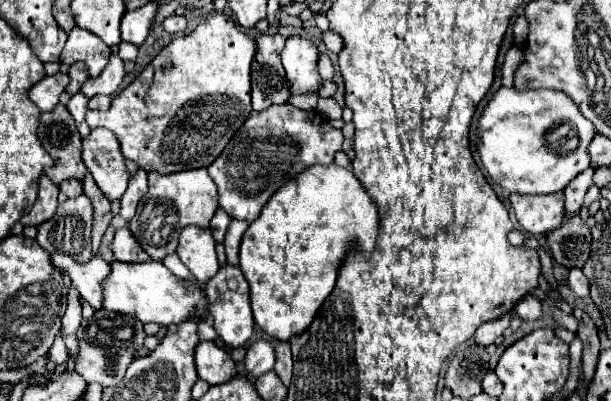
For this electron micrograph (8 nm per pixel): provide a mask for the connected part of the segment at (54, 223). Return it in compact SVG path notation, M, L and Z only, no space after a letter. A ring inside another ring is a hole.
M82 194L68 198L58 206L56 216L38 226L36 242L48 252L64 252L78 262L90 260L92 254L92 204Z

